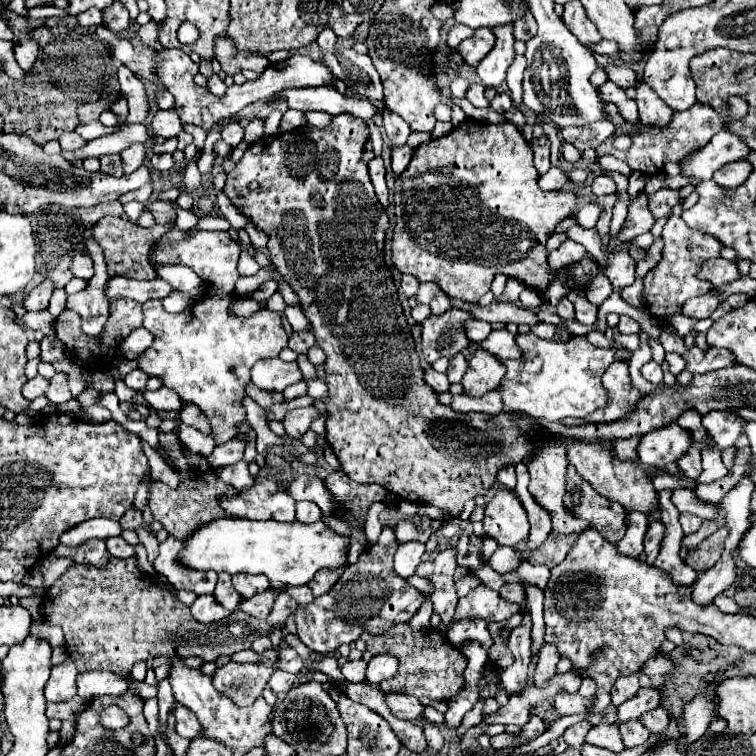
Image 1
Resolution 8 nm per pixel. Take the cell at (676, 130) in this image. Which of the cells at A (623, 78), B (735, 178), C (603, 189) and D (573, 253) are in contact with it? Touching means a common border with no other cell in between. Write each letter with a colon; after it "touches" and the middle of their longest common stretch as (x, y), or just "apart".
A: apart
B: apart
C: apart
D: apart

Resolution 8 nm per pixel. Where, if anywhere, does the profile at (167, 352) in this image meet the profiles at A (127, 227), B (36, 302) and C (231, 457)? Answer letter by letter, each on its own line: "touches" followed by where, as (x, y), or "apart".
A: touches (153, 246)
B: apart
C: touches (232, 438)

